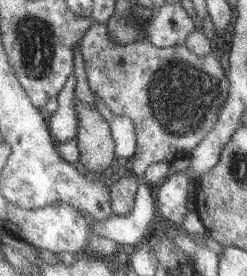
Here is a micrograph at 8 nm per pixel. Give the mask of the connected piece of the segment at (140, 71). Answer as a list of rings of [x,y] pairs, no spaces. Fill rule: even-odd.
[[[94,23],[80,42],[80,53],[86,63],[86,77],[92,92],[99,95],[113,115],[129,117],[135,125],[137,149],[130,159],[129,171],[142,175],[152,163],[173,163],[177,159],[191,157],[194,150],[210,134],[218,122],[219,111],[227,101],[230,81],[224,75],[222,63],[214,52],[198,55],[184,46],[160,48],[152,45],[149,38],[118,44],[108,38],[107,23]]]

